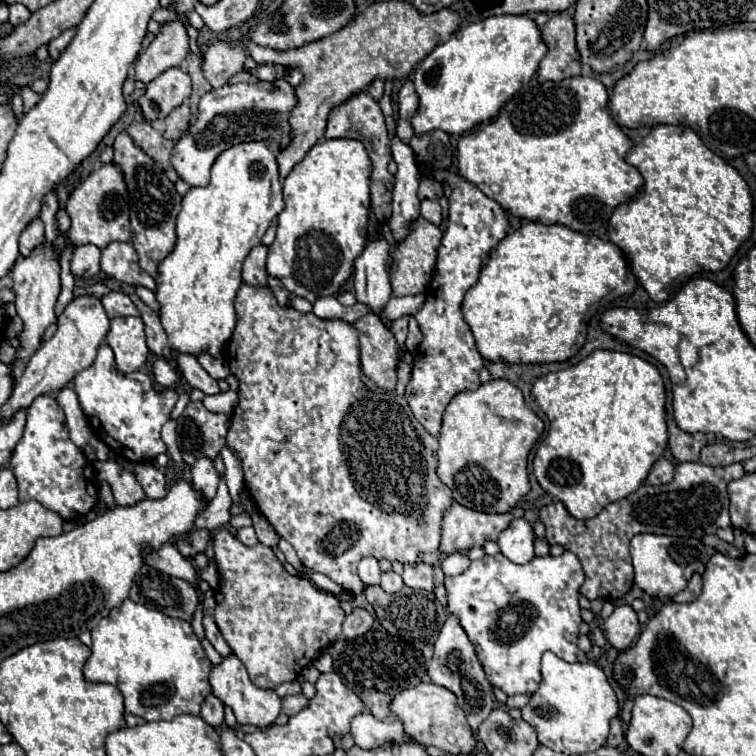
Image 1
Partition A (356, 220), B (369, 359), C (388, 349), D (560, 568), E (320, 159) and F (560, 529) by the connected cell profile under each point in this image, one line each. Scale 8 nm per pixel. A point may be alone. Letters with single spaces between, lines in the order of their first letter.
A E
B C
D
F

